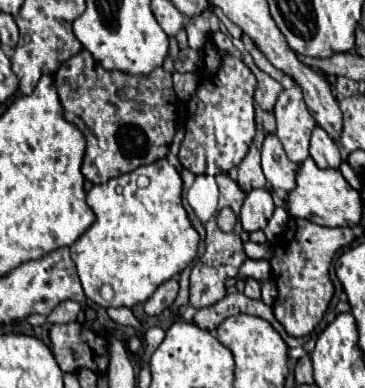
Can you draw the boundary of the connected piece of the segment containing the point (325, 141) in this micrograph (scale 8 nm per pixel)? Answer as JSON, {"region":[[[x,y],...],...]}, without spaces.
{"region":[[[315,127],[313,135],[311,135],[309,155],[317,163],[319,169],[339,169],[339,165],[341,165],[341,155],[339,155],[337,143],[321,127]]]}

